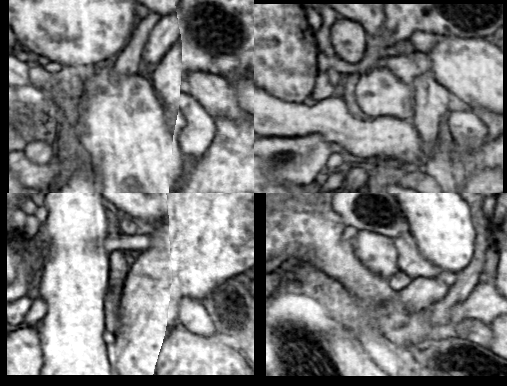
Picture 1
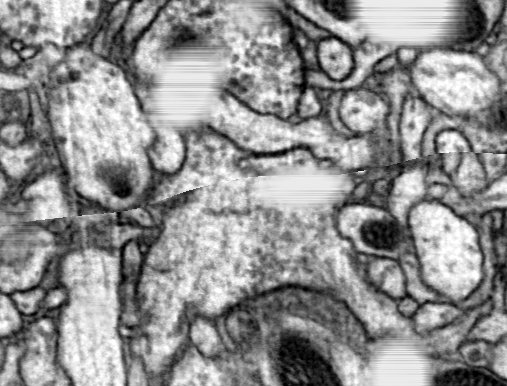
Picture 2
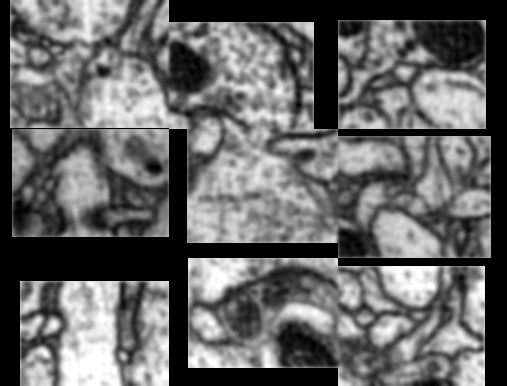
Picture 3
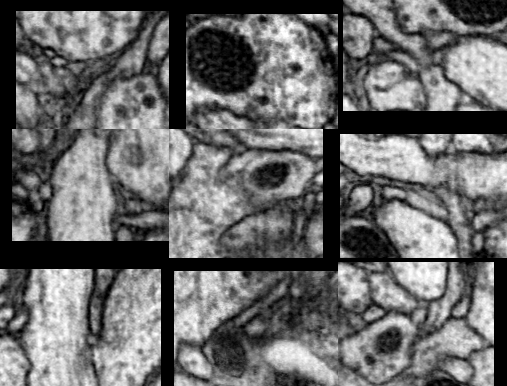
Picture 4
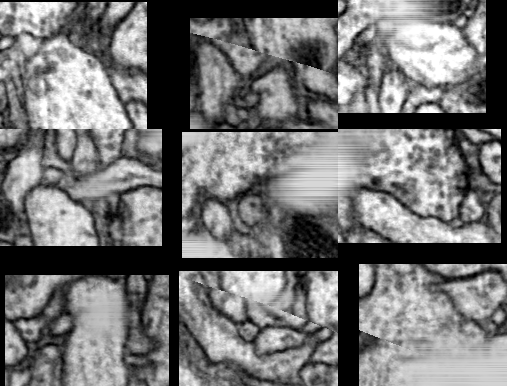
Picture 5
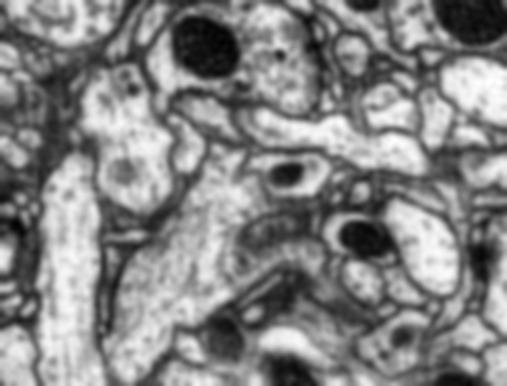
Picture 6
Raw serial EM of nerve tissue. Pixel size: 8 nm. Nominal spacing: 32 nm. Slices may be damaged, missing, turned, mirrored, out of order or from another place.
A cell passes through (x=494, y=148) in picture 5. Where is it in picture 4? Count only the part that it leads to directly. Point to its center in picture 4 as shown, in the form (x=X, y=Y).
(x=354, y=32)

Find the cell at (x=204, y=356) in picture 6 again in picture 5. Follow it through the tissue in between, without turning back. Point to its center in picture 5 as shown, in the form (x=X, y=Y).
(x=215, y=215)

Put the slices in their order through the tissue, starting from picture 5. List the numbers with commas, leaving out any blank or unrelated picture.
5, 2, 3, 1, 6, 4

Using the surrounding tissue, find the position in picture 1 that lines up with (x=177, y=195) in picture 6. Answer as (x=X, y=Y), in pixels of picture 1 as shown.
(x=186, y=177)

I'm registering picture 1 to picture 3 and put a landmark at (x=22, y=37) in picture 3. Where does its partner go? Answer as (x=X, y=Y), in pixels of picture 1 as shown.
(x=20, y=55)

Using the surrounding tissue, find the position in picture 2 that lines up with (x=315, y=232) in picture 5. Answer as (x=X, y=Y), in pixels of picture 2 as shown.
(x=302, y=347)

